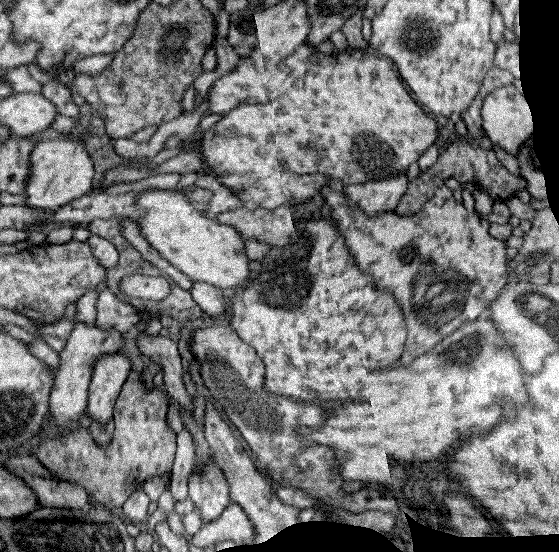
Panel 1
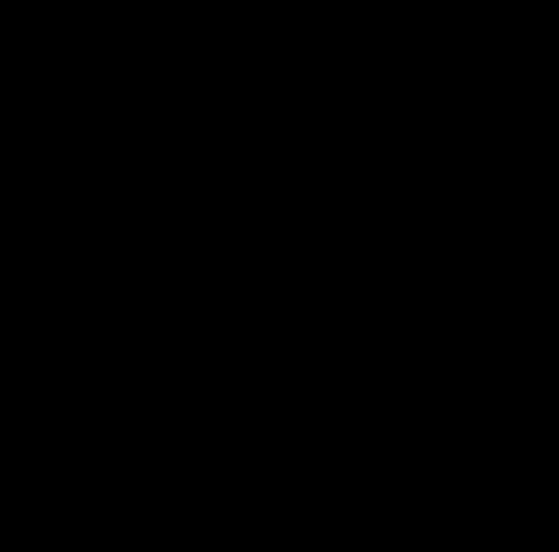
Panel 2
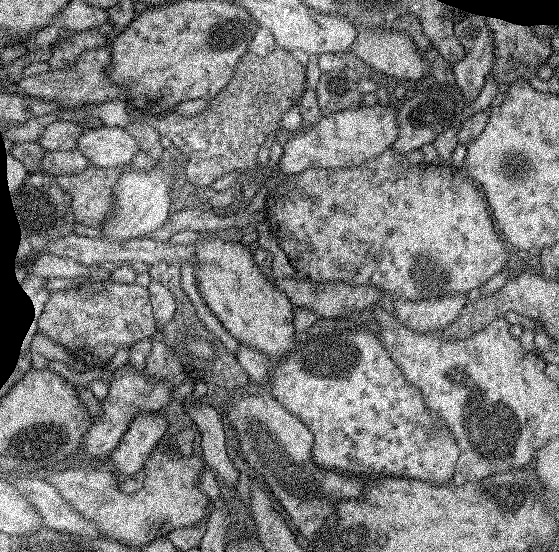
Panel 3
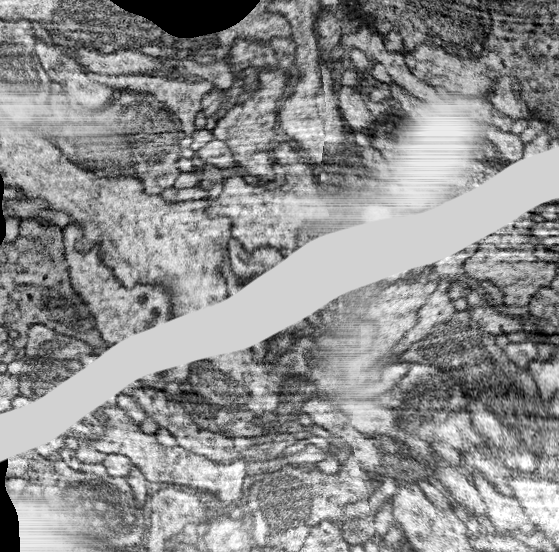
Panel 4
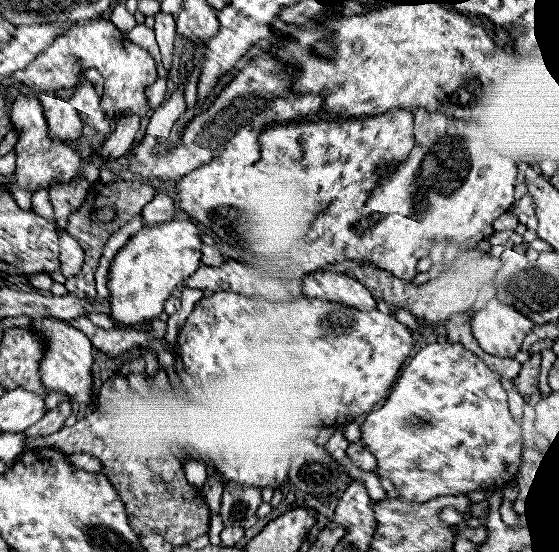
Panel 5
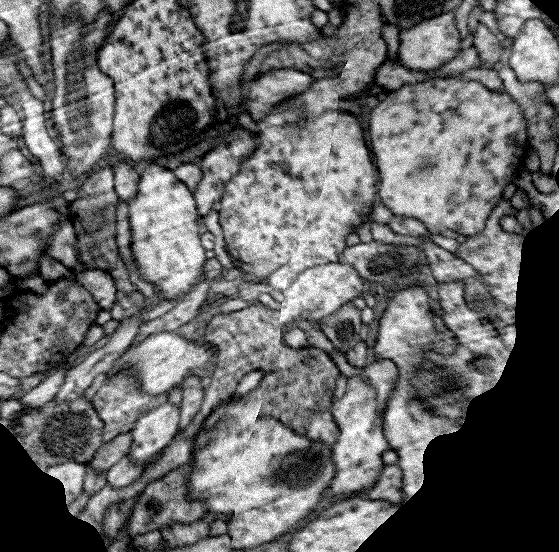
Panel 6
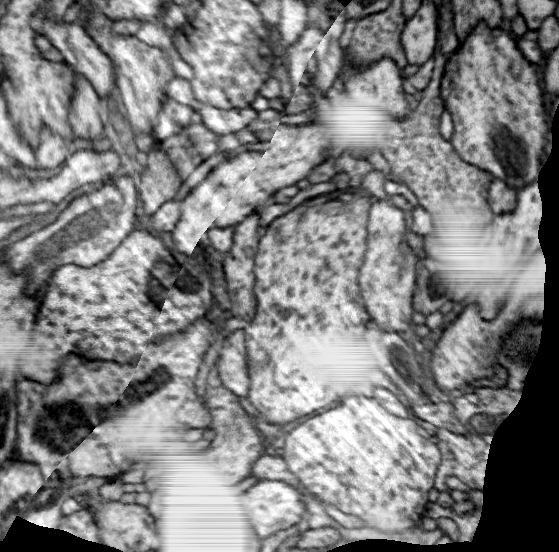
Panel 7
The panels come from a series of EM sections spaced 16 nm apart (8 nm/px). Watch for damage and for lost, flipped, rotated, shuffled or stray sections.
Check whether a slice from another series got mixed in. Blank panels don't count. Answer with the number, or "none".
4

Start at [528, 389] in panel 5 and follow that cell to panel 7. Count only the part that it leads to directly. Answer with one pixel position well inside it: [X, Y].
[318, 539]

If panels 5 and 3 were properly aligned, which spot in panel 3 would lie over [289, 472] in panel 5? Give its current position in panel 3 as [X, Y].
[397, 118]

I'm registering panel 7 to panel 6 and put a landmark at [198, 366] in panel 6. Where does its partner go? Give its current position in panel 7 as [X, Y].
[402, 100]

